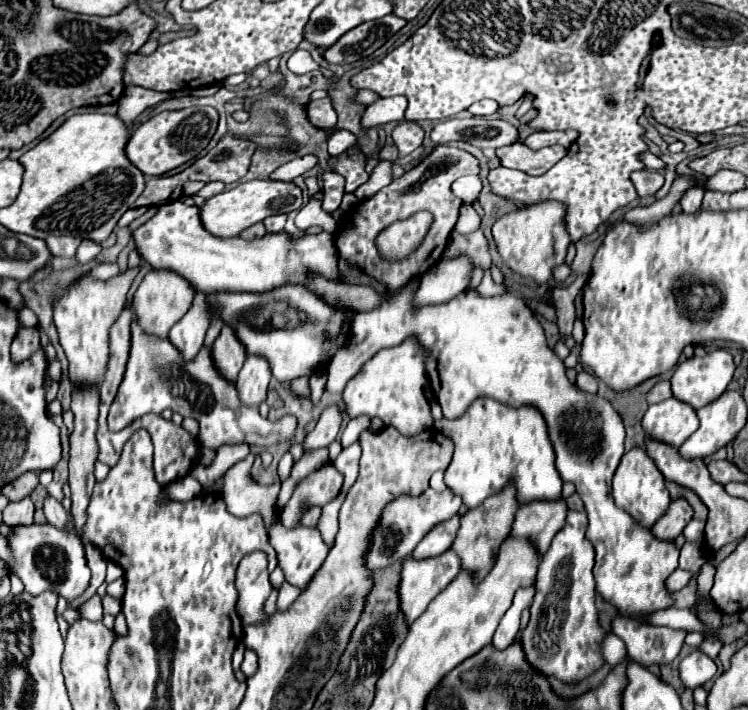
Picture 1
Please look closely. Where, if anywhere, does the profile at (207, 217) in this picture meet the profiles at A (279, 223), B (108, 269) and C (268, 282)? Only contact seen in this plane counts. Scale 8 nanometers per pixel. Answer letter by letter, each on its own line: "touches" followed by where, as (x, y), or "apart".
A: touches (274, 214)
B: apart
C: touches (211, 232)

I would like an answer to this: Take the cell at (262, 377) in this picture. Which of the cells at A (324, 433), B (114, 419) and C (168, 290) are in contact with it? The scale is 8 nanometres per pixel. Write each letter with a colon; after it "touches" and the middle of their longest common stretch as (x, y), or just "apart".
A: apart
B: touches (239, 399)
C: apart

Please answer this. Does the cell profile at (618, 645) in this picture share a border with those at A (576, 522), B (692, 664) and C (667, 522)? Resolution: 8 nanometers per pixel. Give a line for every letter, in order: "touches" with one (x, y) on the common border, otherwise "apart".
A: touches (599, 647)
B: apart
C: apart

